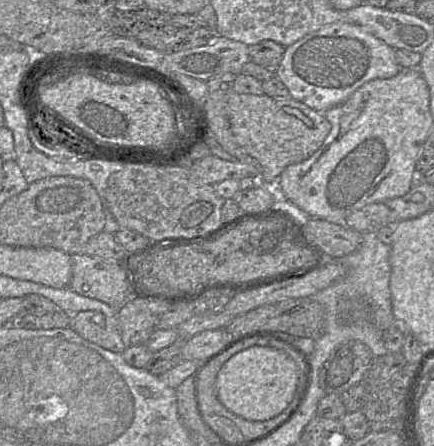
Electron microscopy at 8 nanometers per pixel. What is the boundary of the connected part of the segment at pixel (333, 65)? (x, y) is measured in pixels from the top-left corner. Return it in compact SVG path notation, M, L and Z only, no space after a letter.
M335 22L285 47L275 75L287 87L293 99L325 113L344 103L366 82L397 75L401 67L396 62L395 50L363 26Z

